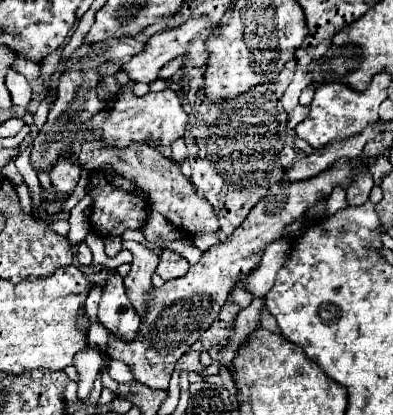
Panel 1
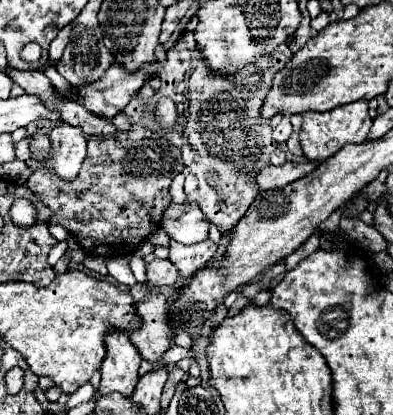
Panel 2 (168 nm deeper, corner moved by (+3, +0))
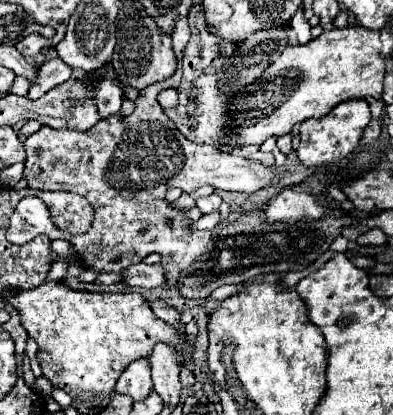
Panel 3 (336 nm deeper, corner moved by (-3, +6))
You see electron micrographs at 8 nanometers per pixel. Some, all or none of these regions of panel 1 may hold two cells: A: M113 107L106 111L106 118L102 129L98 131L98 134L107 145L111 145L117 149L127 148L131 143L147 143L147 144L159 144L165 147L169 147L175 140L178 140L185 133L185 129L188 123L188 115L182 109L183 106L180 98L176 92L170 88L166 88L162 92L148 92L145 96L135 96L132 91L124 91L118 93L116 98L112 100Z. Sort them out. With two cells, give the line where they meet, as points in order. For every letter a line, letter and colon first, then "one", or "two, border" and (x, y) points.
A: one

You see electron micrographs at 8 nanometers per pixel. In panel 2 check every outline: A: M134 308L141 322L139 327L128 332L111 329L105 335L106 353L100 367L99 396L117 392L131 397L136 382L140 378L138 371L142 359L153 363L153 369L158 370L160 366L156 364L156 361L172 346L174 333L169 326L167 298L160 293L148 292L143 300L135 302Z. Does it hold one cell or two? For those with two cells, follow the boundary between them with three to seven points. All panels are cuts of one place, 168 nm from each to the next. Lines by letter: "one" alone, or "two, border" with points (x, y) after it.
A: two, border (128, 332), (130, 342), (142, 358)

